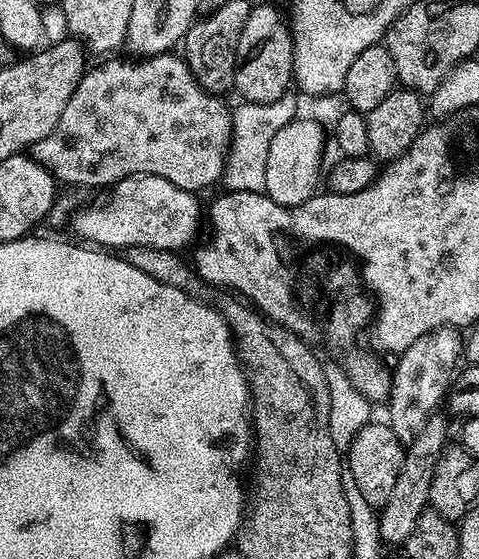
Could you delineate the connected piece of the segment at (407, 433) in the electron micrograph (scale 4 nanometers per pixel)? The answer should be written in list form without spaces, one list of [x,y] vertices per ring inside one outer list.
[[[443,326],[440,330],[429,332],[425,336],[421,336],[421,340],[413,340],[413,344],[409,344],[409,348],[405,348],[403,353],[398,355],[396,366],[393,366],[391,376],[391,393],[386,399],[387,414],[391,431],[397,436],[397,440],[404,444],[417,440],[417,432],[421,432],[421,428],[425,428],[425,420],[429,420],[431,415],[440,409],[439,401],[444,401],[448,395],[450,382],[453,380],[453,373],[456,371],[457,365],[455,361],[461,358],[461,334],[458,329]]]

